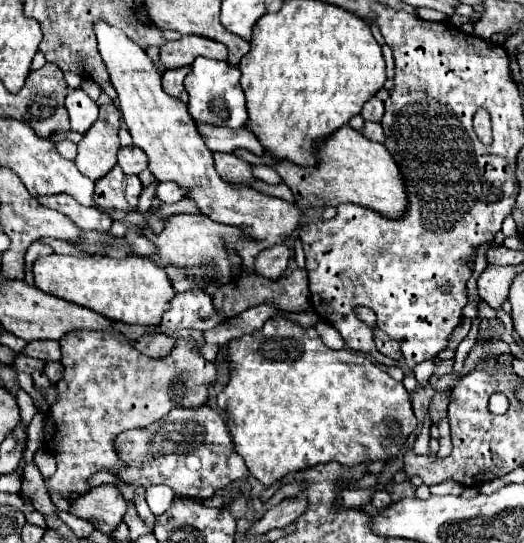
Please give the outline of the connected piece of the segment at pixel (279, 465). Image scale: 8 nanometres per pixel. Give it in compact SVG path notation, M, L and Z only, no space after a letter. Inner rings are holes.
M284 317L268 319L258 335L230 341L228 365L230 379L218 395L218 407L228 415L232 449L266 487L290 471L308 469L318 463L336 461L342 465L358 465L366 459L390 461L416 427L408 391L400 381L394 381L360 353L328 349L314 327L302 329ZM266 339L274 339L270 349L262 347Z

